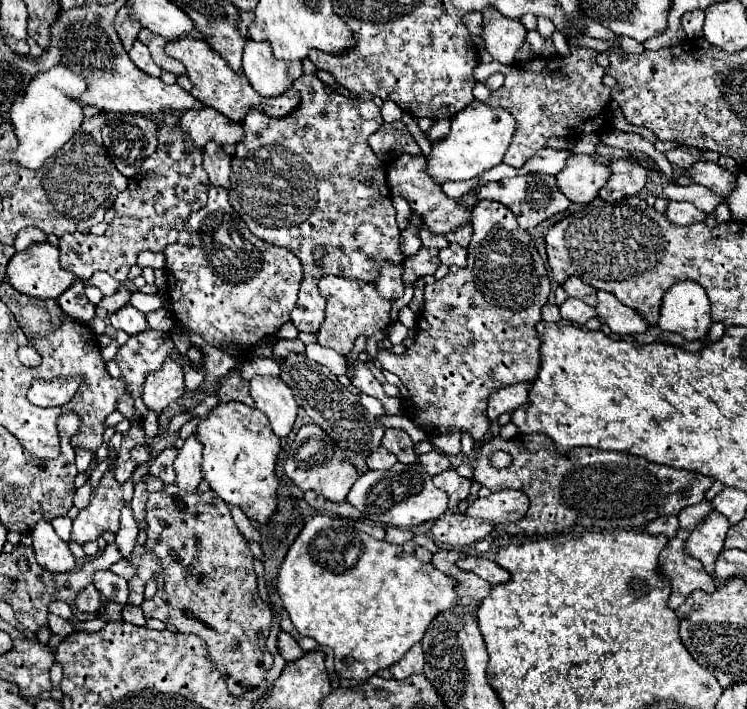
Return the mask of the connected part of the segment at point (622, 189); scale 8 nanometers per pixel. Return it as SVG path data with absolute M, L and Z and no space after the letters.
M621 158L621 160L611 162L609 168L613 174L607 180L607 184L599 190L599 196L603 200L627 198L643 190L645 180L647 180L647 170L641 164L637 164L637 160Z

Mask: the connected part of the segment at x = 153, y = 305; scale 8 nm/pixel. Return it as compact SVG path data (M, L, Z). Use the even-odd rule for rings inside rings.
M133 292L131 294L131 304L135 308L139 308L143 314L147 314L151 310L159 310L163 306L159 296L147 296L147 294L141 294L141 292Z

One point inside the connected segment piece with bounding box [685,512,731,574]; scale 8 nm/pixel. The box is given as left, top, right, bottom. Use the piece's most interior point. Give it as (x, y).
(705, 543)

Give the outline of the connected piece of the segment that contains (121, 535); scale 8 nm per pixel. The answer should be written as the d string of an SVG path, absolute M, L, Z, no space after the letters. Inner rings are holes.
M125 504L123 510L121 510L121 528L119 532L115 534L115 542L119 544L119 550L121 554L127 558L135 546L135 540L137 540L137 522L133 518L133 512L131 512L131 506Z

